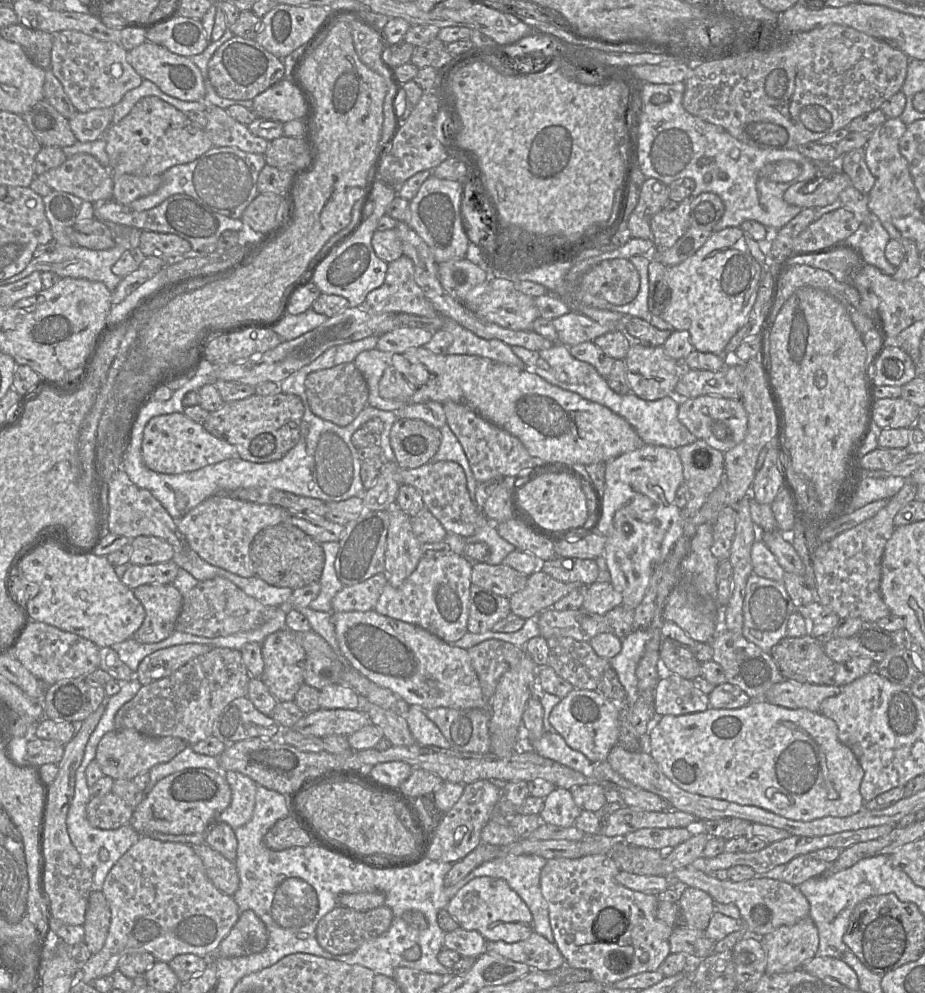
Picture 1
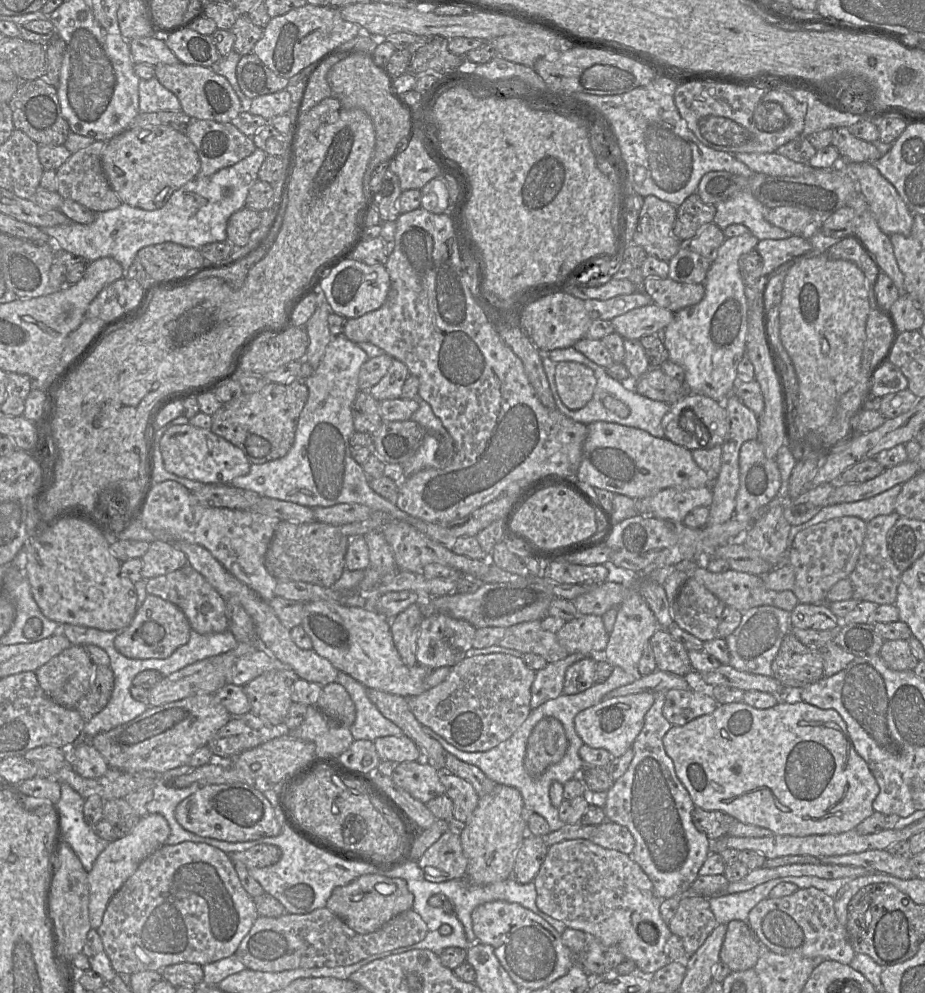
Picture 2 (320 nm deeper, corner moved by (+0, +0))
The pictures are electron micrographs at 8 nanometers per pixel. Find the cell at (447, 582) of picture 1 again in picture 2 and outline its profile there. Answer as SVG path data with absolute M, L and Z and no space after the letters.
M437 613L424 617L417 640L417 664L431 669L453 667L463 659L473 646L476 628L468 621L453 618L447 614Z

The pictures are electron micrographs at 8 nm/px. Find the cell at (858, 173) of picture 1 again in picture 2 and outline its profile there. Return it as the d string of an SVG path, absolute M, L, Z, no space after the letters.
M848 127L832 128L831 145L838 150L841 161L845 162L875 164L882 157L871 142L856 138Z

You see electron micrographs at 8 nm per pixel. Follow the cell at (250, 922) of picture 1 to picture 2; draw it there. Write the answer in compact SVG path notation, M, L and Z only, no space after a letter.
M323 907L307 914L259 915L235 954L246 968L263 972L348 966L371 955L420 942L427 932L427 924L412 908L394 916L374 932L359 934Z

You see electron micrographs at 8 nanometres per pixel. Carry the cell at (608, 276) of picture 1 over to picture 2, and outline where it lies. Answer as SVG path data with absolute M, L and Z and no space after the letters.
M644 278L643 291L651 297L654 304L673 313L676 313L688 306L698 304L705 295L705 288L703 284L682 284L670 278Z

